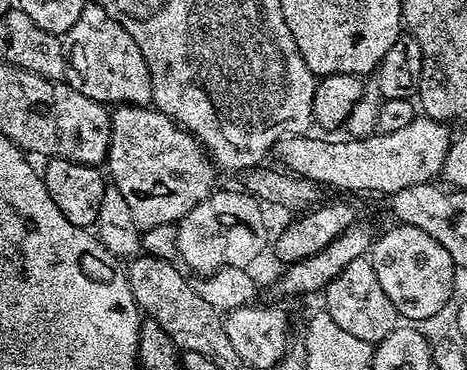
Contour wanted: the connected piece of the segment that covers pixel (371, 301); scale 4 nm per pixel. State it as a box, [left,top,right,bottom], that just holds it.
[323,256,399,346]

